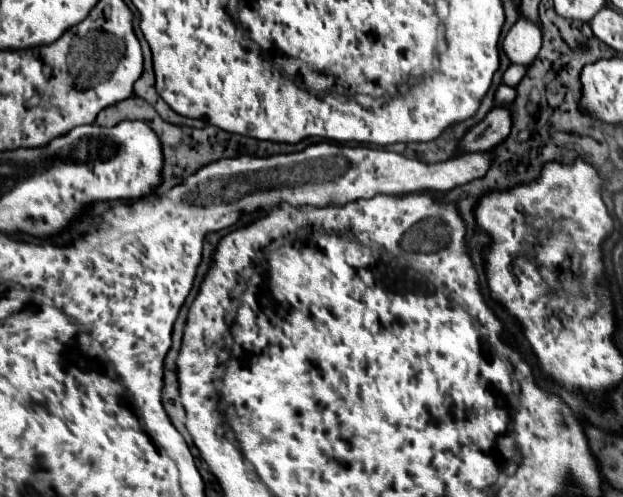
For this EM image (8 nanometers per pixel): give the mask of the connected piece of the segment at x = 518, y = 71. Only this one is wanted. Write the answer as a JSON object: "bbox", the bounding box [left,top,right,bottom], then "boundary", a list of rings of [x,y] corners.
{"bbox":[503,64,528,87],"boundary":[[[511,64],[503,75],[503,82],[511,87],[516,87],[527,72],[528,67]]]}

